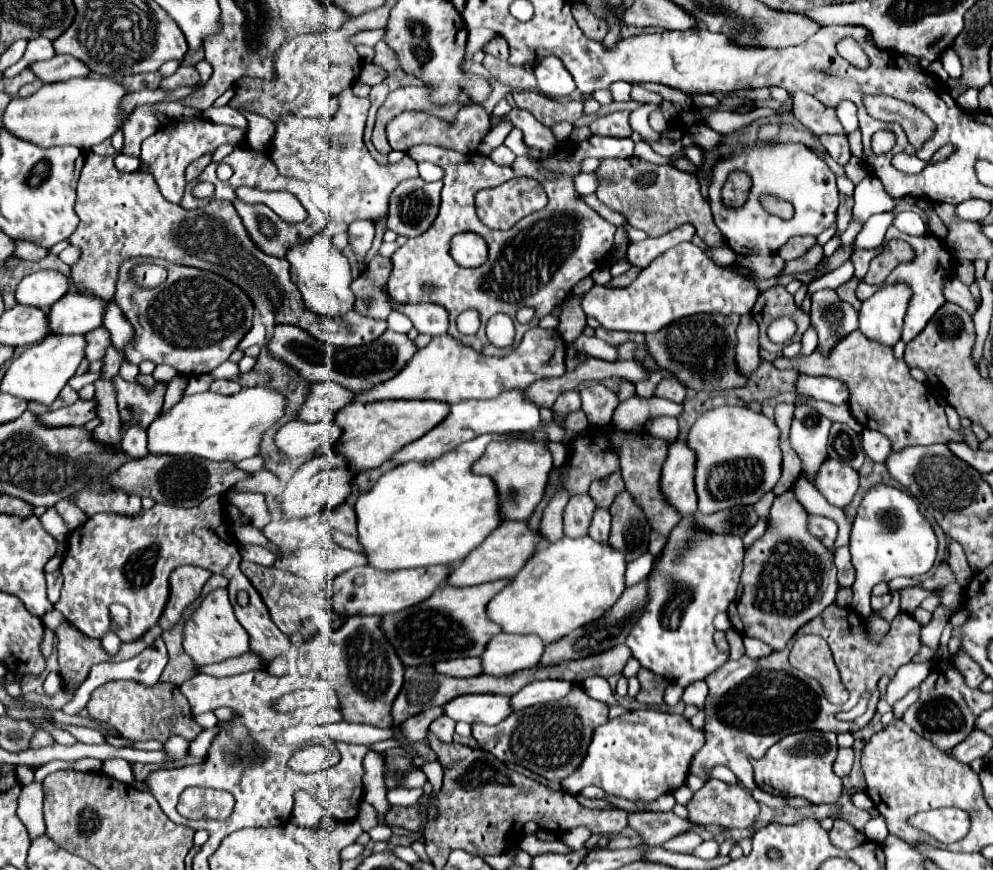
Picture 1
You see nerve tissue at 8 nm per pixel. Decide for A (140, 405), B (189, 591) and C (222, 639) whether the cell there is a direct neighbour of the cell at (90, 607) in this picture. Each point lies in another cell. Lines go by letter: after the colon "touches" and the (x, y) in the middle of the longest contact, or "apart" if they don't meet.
A: apart
B: touches (168, 585)
C: touches (239, 622)

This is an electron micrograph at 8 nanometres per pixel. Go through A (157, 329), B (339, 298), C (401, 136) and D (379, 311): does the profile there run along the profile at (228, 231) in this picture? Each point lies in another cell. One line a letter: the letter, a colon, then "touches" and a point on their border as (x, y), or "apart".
A: touches (210, 272)
B: touches (311, 310)
C: apart
D: touches (368, 316)

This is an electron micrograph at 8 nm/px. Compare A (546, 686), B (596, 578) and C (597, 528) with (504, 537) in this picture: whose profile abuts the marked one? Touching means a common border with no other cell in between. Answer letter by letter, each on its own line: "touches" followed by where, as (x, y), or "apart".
A: apart
B: touches (525, 562)
C: apart

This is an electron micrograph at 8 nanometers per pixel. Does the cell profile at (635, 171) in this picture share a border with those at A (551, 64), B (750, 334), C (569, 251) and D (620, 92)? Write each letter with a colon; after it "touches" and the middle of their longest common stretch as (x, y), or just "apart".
A: apart
B: apart
C: touches (616, 157)
D: apart

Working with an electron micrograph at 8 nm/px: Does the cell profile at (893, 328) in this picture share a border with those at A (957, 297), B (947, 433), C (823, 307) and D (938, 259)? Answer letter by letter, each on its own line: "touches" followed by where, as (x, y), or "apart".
A: apart
B: touches (873, 341)
C: touches (857, 320)
D: touches (907, 302)

